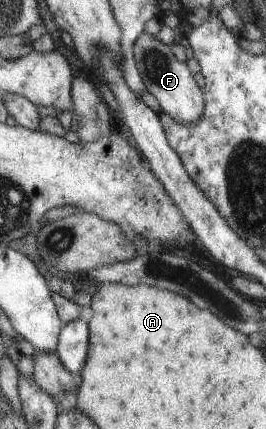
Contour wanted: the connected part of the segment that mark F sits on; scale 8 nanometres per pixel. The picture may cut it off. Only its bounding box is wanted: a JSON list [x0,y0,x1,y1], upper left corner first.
[134,31,204,125]

